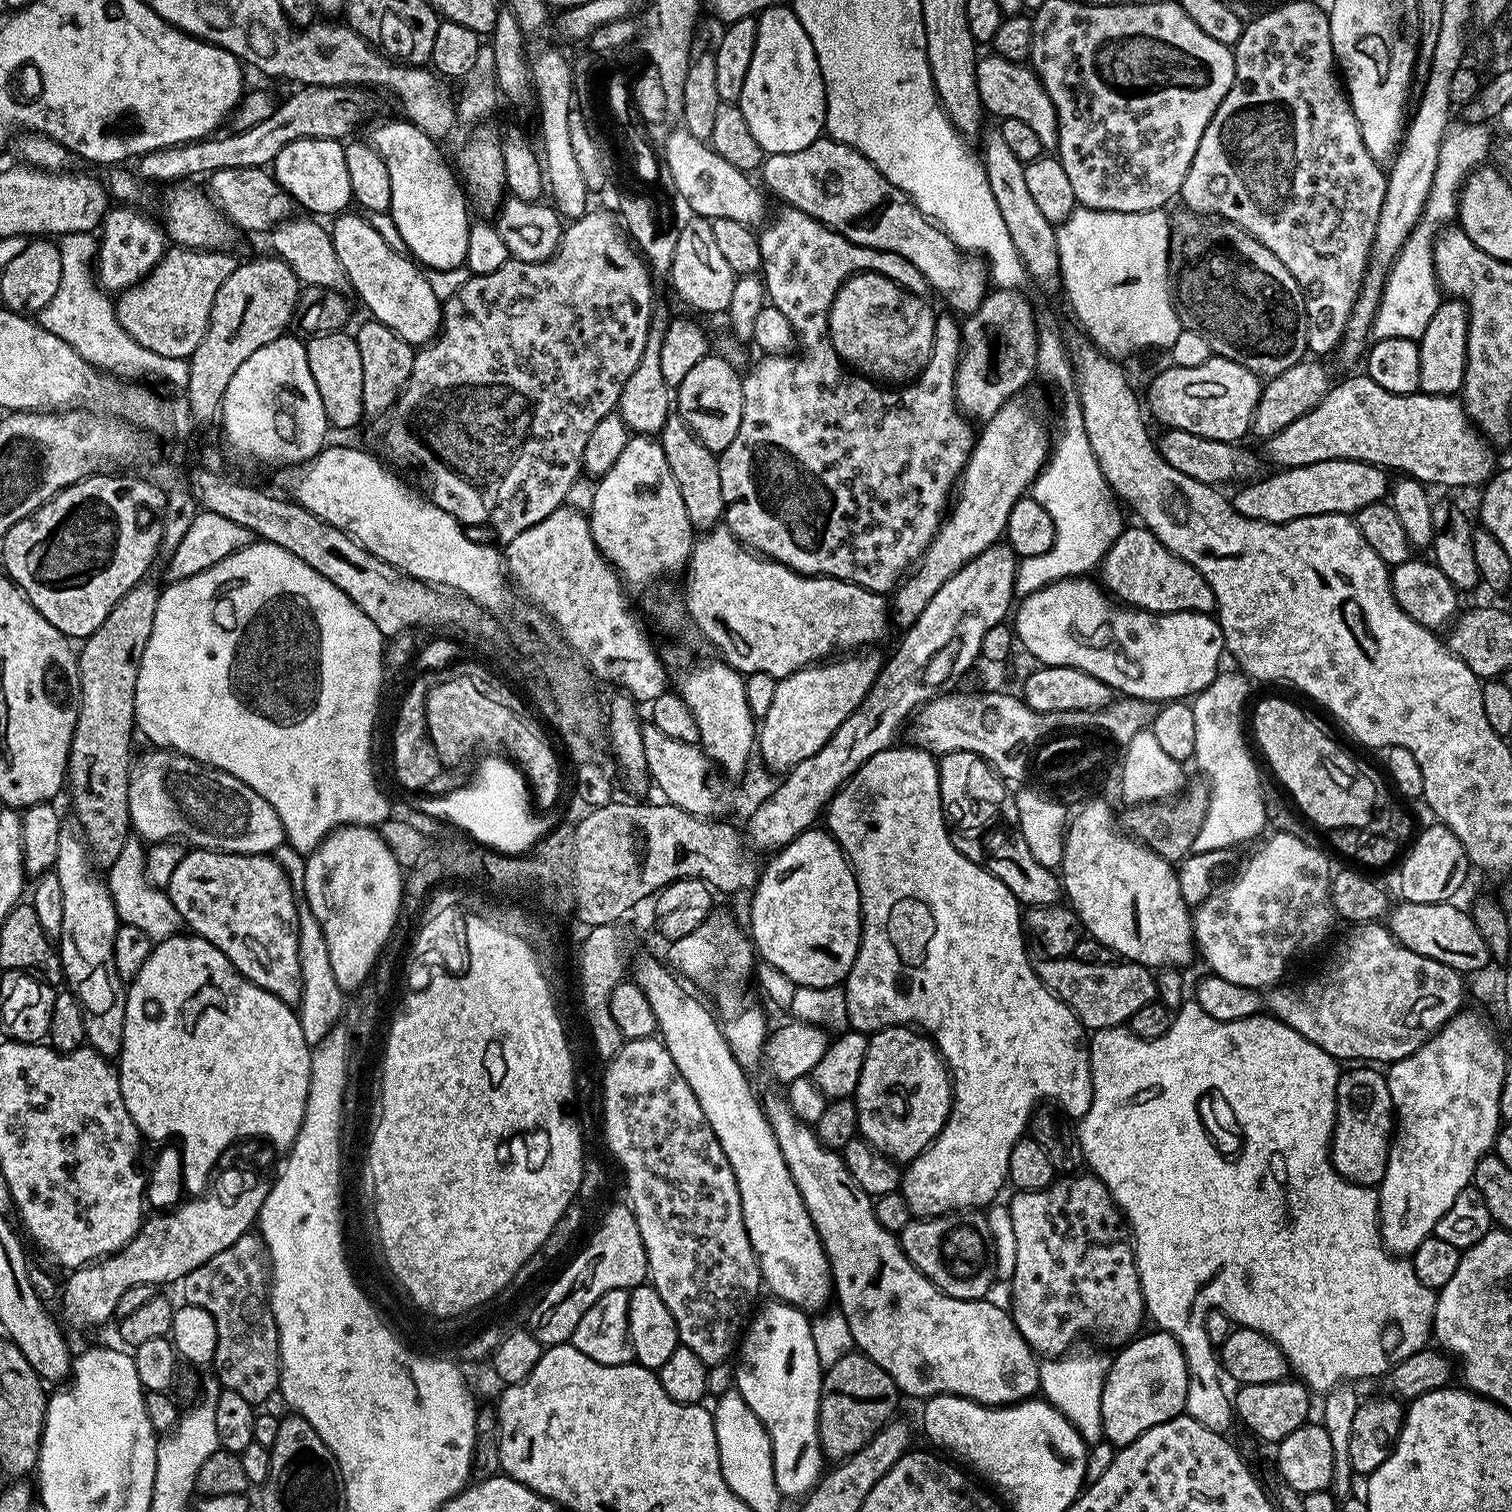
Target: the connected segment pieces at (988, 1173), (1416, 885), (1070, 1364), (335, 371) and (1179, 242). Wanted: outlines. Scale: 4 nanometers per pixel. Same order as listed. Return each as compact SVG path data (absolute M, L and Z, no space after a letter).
M893 746L882 750L878 754L874 754L874 758L870 758L865 764L858 769L852 777L850 777L845 783L843 788L833 796L832 800L828 803L826 809L826 817L828 816L828 824L826 823L826 830L833 836L833 838L840 843L840 848L844 851L844 855L848 857L849 864L852 865L852 872L856 875L856 881L858 882L858 890L860 891L860 911L862 913L862 931L860 933L860 949L856 955L856 961L854 966L850 970L848 979L844 981L842 987L845 994L845 1008L848 1011L848 1023L857 1032L865 1034L871 1034L880 1031L882 1028L894 1028L897 1026L915 1026L917 1029L923 1030L930 1037L936 1049L940 1052L940 1057L943 1058L945 1064L948 1066L948 1074L952 1078L952 1109L950 1114L946 1118L946 1122L942 1126L942 1130L932 1139L932 1143L928 1147L922 1149L918 1155L909 1160L906 1167L903 1169L900 1177L899 1193L906 1198L906 1206L912 1211L913 1217L927 1218L930 1216L941 1216L947 1212L958 1212L961 1210L984 1210L989 1207L997 1199L996 1196L1000 1192L1000 1187L1005 1187L1008 1178L1008 1167L1010 1166L1010 1150L1014 1150L1014 1142L1018 1142L1021 1136L1025 1135L1029 1131L1030 1121L1037 1111L1038 1105L1036 1103L1039 1100L1056 1100L1055 1107L1059 1109L1065 1117L1076 1116L1075 1118L1083 1118L1086 1114L1086 1110L1090 1110L1092 1105L1092 1061L1090 1059L1090 1053L1088 1045L1086 1043L1086 1029L1079 1020L1076 1019L1069 1008L1059 1000L1054 993L1046 987L1039 978L1036 977L1036 969L1033 961L1028 961L1028 948L1024 945L1026 941L1026 929L1022 923L1022 905L1020 901L1014 898L1014 894L1010 891L1005 884L997 878L994 874L988 872L987 867L983 863L975 864L971 855L959 852L958 849L952 845L952 836L948 833L948 827L950 828L949 821L944 814L944 807L940 801L940 783L938 782L938 770L940 769L937 757L931 752L925 752L922 748L915 746L907 746L908 748L900 748L901 746Z
M1432 822L1429 828L1424 828L1421 832L1419 829L1407 852L1403 857L1404 865L1400 868L1399 899L1401 901L1430 902L1431 904L1451 901L1452 895L1463 886L1464 879L1467 878L1468 872L1470 873L1468 855L1462 842L1458 842L1458 838L1454 838L1451 830L1439 822Z
M1069 1351L1040 1364L1040 1392L1076 1429L1084 1443L1091 1446L1104 1440L1102 1430L1102 1386L1108 1373L1109 1357L1100 1352Z
M341 330L313 336L307 341L310 374L314 374L314 386L318 386L318 395L322 397L322 410L326 410L326 418L333 429L352 428L359 420L365 419L362 406L362 357L358 355L355 339L347 331Z
M1172 212L1172 241L1168 251L1168 279L1172 304L1180 319L1181 329L1203 333L1211 351L1217 356L1238 362L1261 378L1271 378L1299 364L1308 352L1304 291L1294 282L1294 274L1278 262L1278 258L1247 230L1218 216L1202 216L1198 212Z

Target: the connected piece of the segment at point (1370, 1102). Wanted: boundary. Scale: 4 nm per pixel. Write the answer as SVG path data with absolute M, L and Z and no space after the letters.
M1375 1067L1349 1068L1352 1068L1349 1072L1341 1071L1336 1087L1336 1121L1332 1127L1330 1149L1332 1165L1343 1180L1361 1184L1363 1188L1376 1188L1386 1174L1388 1145L1394 1135L1394 1113L1388 1081L1385 1073Z

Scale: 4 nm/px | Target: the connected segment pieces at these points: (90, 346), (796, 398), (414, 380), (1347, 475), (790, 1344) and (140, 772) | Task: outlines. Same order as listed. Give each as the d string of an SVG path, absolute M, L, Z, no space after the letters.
M71 232L59 237L58 243L62 254L62 282L58 282L54 298L50 298L50 302L46 302L46 306L38 313L39 324L50 330L54 338L62 338L66 346L78 350L86 363L95 368L124 378L157 376L180 390L187 389L187 360L162 358L154 354L154 350L146 350L146 346L134 342L134 338L122 330L122 322L118 322L116 317L113 297L98 283L94 267L98 251L97 237L90 232Z
M789 206L781 207L780 216L772 220L772 224L765 223L759 229L760 249L762 250L762 279L767 299L782 314L786 314L786 322L790 322L795 339L804 347L801 356L793 354L764 354L760 361L752 368L749 376L743 377L742 386L742 423L738 426L738 434L734 434L734 442L726 446L726 450L719 453L720 469L718 478L722 478L722 502L724 503L723 527L728 528L745 548L778 564L784 564L803 576L829 576L832 580L846 580L850 584L857 584L871 592L888 594L904 579L906 573L924 555L930 546L934 534L944 522L946 509L950 504L950 497L954 492L954 485L960 479L960 472L972 453L974 443L974 428L963 415L958 414L956 407L956 368L960 356L960 334L962 331L959 321L951 313L939 313L936 316L936 330L932 343L931 356L927 366L915 380L903 386L881 386L877 381L863 375L853 374L846 370L846 365L839 354L832 349L832 340L828 337L828 315L832 309L834 298L840 287L847 282L849 276L856 276L859 272L877 272L894 283L909 290L920 290L925 287L922 273L918 266L906 262L899 254L890 254L886 250L874 250L870 246L858 246L850 242L833 228L827 228L822 222L810 218L802 210Z
M593 207L584 213L584 216L573 219L571 223L563 229L560 246L558 251L554 253L549 260L539 260L539 262L526 262L525 260L517 260L509 258L504 265L499 266L498 270L493 273L482 275L469 275L469 280L453 294L449 295L443 301L442 311L440 314L440 330L436 334L436 339L423 345L417 351L414 358L414 366L410 370L410 378L404 383L404 389L400 391L400 397L396 399L395 404L388 409L384 424L384 448L402 464L413 464L416 468L422 468L428 472L428 480L431 483L427 495L430 497L432 503L439 506L442 510L446 510L446 514L450 514L459 520L465 526L471 524L485 524L486 527L492 528L492 532L497 536L501 542L507 542L518 538L518 534L522 534L522 530L530 530L530 526L534 526L538 522L542 522L542 518L546 518L554 510L558 510L567 500L568 495L572 492L572 487L576 484L576 479L582 476L582 454L586 450L586 442L590 439L590 433L594 430L594 426L598 426L598 422L602 422L602 418L606 418L606 414L617 411L620 395L622 394L622 386L626 386L626 378L630 378L630 374L634 374L634 366L638 366L638 362L642 358L642 350L646 350L646 338L648 331L652 329L652 321L654 313L652 313L652 283L654 277L648 271L648 267L641 253L637 251L631 240L628 239L623 227L618 223L617 217L612 216L608 212L603 212L602 209Z
M1357 460L1318 462L1310 466L1276 470L1273 473L1273 476L1268 476L1265 480L1256 478L1243 486L1237 487L1240 489L1237 490L1236 496L1233 495L1231 497L1231 502L1234 510L1238 510L1238 514L1242 514L1246 518L1254 518L1255 520L1269 520L1271 524L1285 524L1291 520L1317 516L1318 514L1342 514L1347 516L1362 510L1362 506L1370 506L1383 501L1390 492L1389 473L1383 467L1375 464L1363 464Z
M773 1299L771 1303L747 1321L746 1331L739 1341L738 1355L735 1357L737 1360L734 1388L740 1393L746 1406L750 1406L750 1410L754 1410L754 1414L764 1424L766 1434L770 1438L774 1478L778 1482L781 1497L803 1498L815 1488L816 1481L826 1468L826 1457L820 1450L818 1434L822 1369L818 1362L818 1350L814 1350L812 1320L793 1304L786 1304L778 1299Z
M171 750L148 751L152 752L146 753L145 756L137 755L132 761L132 769L128 771L128 814L131 820L131 827L141 841L177 841L185 846L191 846L193 849L205 848L211 852L254 854L255 856L275 853L276 849L285 843L284 827L278 818L278 814L274 810L274 806L270 806L270 802L266 802L266 798L262 798L262 794L250 790L250 786L246 786L246 782L234 778L234 774L230 774L229 772L223 772L217 768L209 768L207 764L199 764L196 760L191 760L191 758L182 755L180 752L173 752Z

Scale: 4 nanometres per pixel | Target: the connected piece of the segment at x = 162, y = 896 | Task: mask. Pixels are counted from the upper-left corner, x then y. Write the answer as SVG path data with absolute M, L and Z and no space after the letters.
M128 839L122 854L118 854L118 862L114 862L114 866L107 869L106 883L112 895L116 916L121 924L138 926L138 930L150 934L154 942L169 940L171 936L181 931L182 921L167 891L149 884L144 873L145 853L145 845L139 839Z

